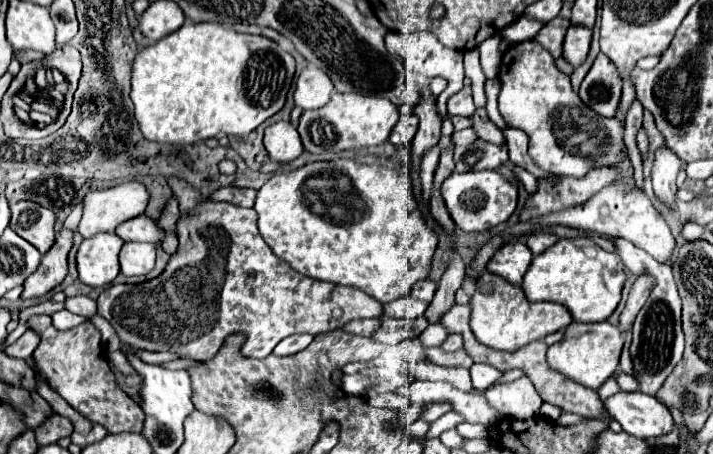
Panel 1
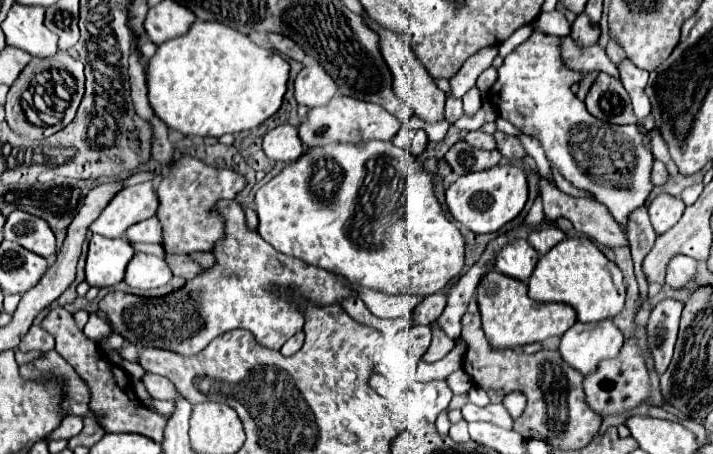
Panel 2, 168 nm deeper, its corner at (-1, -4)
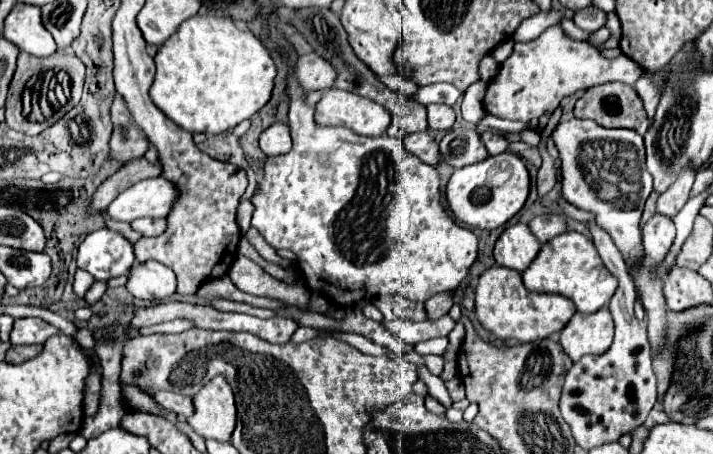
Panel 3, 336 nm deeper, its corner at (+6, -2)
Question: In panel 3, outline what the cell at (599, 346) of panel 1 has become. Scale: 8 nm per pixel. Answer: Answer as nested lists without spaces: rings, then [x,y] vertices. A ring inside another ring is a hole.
[[[607,308],[595,314],[575,314],[561,330],[561,346],[573,362],[585,354],[603,354],[613,342],[613,318]]]

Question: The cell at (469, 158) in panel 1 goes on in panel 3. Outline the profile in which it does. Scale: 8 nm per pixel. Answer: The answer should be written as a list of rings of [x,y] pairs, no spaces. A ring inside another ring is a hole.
[[[475,128],[449,130],[443,136],[439,148],[441,148],[441,158],[455,168],[475,164],[489,156],[481,138],[479,138],[479,132]]]

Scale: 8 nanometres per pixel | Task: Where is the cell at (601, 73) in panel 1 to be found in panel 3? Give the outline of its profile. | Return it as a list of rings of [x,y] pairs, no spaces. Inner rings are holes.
[[[609,82],[603,86],[589,88],[575,104],[575,118],[593,120],[603,128],[629,128],[639,134],[645,134],[649,128],[649,118],[637,90],[623,82]]]

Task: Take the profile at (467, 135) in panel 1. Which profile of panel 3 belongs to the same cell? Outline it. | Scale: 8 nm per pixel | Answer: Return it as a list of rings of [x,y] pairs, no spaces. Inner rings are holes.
[[[483,130],[481,132],[481,142],[485,144],[489,154],[499,154],[499,152],[505,152],[509,148],[507,138],[501,132],[495,132],[495,130]]]

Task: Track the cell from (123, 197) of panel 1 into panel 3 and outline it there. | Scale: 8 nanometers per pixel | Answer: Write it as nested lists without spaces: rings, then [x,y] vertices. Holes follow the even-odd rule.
[[[159,176],[143,180],[125,192],[121,192],[107,208],[111,218],[133,222],[135,218],[167,218],[175,202],[179,200],[177,186]]]

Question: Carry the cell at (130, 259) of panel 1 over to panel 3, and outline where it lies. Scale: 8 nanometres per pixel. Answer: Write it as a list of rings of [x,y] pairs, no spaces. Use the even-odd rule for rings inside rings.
[[[145,262],[133,266],[129,272],[127,290],[143,300],[163,300],[169,298],[177,288],[175,274],[159,264],[159,262]]]

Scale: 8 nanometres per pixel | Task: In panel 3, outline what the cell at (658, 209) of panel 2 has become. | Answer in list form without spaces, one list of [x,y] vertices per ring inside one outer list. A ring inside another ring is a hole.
[[[655,214],[643,226],[643,248],[651,262],[661,264],[675,240],[675,224],[661,214]]]

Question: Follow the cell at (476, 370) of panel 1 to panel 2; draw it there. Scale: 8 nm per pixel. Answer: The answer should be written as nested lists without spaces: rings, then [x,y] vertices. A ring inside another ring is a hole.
[[[472,386],[472,388],[470,388],[468,400],[470,400],[472,404],[478,404],[478,406],[486,406],[486,404],[488,404],[488,396],[486,396],[486,392],[484,392],[480,386]]]

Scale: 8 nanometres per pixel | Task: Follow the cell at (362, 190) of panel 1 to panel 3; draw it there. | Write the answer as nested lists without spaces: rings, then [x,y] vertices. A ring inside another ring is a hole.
[[[287,50],[281,52],[281,58],[289,66],[285,92],[289,96],[293,148],[289,154],[265,160],[263,178],[251,198],[255,208],[251,226],[257,228],[273,248],[291,250],[303,274],[301,282],[337,308],[357,306],[381,294],[427,302],[439,292],[455,290],[477,258],[477,236],[469,228],[457,226],[443,208],[437,170],[407,152],[403,140],[389,136],[367,138],[345,126],[319,126],[315,122],[315,108],[305,102],[305,90],[297,80]]]

